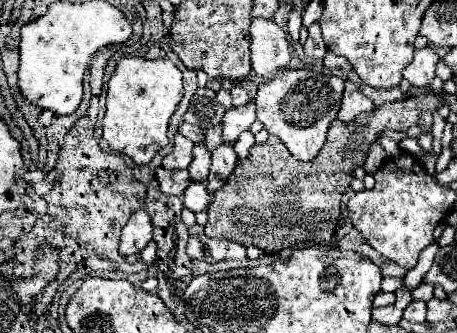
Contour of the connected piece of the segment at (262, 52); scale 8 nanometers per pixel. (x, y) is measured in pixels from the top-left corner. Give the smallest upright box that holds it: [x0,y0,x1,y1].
[250,18,290,76]

